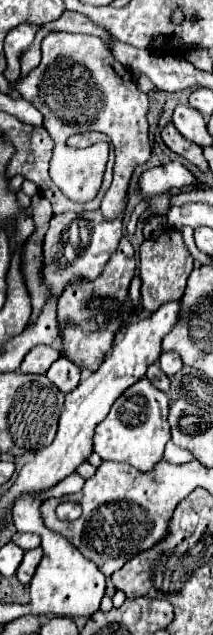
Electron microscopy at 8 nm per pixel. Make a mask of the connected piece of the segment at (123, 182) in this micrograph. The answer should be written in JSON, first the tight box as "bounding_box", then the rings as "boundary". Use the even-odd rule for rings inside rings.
{"bounding_box":[16,32,150,220],"boundary":[[[54,32],[42,40],[42,62],[16,84],[24,100],[34,104],[44,116],[44,128],[54,144],[66,144],[68,136],[98,130],[112,138],[116,148],[114,182],[101,202],[106,220],[126,212],[128,188],[134,170],[150,158],[148,142],[148,96],[138,90],[132,74],[112,60],[104,42],[88,34]]]}

